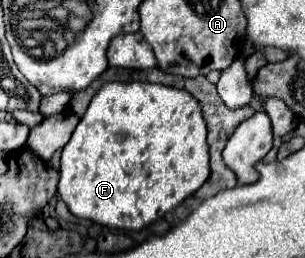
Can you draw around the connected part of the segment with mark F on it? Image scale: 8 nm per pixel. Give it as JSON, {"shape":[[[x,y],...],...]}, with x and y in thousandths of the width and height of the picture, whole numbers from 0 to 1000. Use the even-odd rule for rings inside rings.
{"shape":[[[452,314],[341,322],[203,578],[190,764],[262,849],[295,849],[361,888],[459,895],[669,717],[689,678],[675,516],[675,469],[649,391],[597,345]]]}

